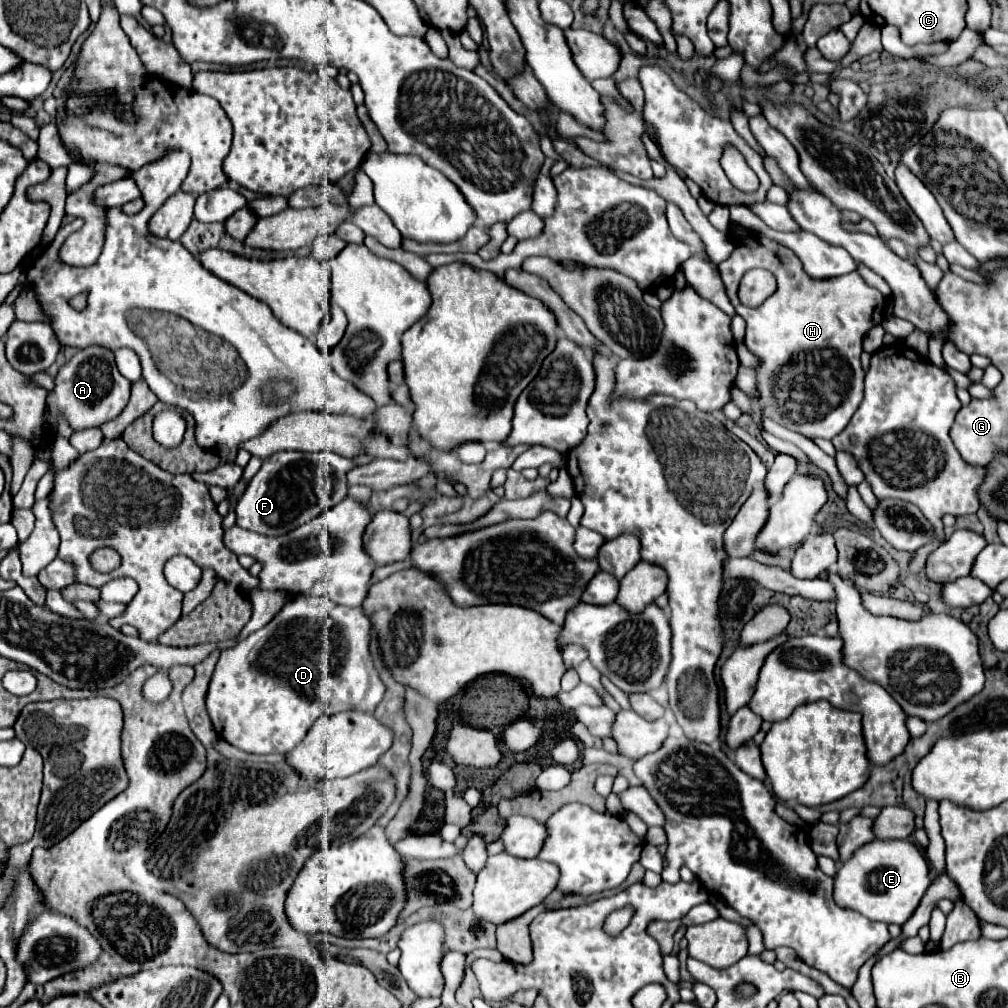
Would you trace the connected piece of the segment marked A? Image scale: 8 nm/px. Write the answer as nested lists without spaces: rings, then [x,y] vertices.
[[[89,346],[79,350],[65,366],[61,366],[55,378],[55,390],[47,396],[47,422],[53,434],[57,432],[57,414],[63,414],[73,430],[85,430],[101,426],[117,418],[129,402],[131,382],[119,374],[115,356],[109,348]]]

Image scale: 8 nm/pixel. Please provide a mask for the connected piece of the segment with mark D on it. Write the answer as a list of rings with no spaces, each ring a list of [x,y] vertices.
[[[315,596],[289,598],[265,628],[221,652],[207,692],[207,710],[217,734],[243,752],[277,754],[295,748],[305,738],[313,722],[323,714],[337,714],[345,710],[373,712],[383,698],[385,684],[373,666],[369,642],[371,622],[363,608],[347,608],[331,602],[329,598]]]

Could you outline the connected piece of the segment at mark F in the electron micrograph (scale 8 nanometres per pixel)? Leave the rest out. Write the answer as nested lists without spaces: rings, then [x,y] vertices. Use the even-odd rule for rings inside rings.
[[[275,452],[267,460],[263,460],[261,470],[251,478],[245,494],[237,504],[237,524],[247,530],[255,530],[265,536],[283,536],[307,520],[313,520],[327,508],[339,504],[347,496],[347,472],[355,468],[353,460],[347,460],[339,454],[323,454],[323,452]]]

